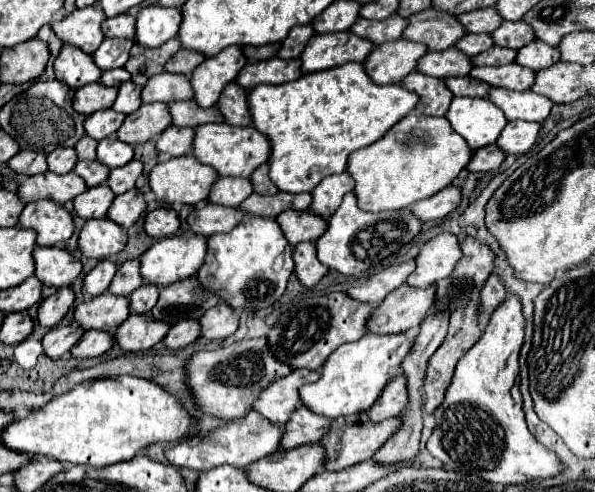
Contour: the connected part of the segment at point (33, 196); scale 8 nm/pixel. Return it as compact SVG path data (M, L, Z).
M45 171L41 175L25 177L19 183L17 195L25 205L41 201L41 199L51 199L51 201L63 205L67 201L73 201L83 191L87 191L87 185L73 171L69 171L65 175Z

